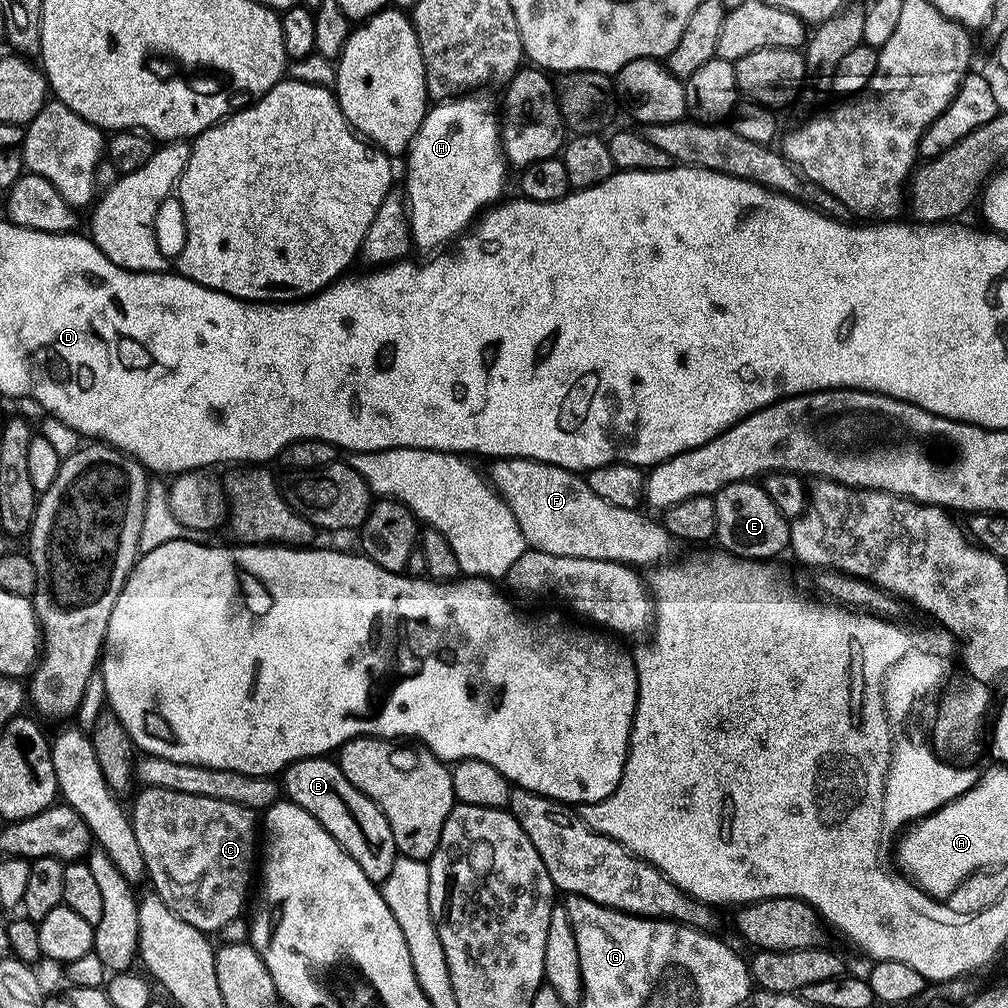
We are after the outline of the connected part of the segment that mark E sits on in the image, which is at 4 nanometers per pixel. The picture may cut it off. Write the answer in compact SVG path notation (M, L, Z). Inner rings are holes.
M745 482L742 484L731 484L717 492L715 497L717 510L717 526L715 539L724 548L723 551L729 556L737 557L741 560L751 560L753 562L772 562L775 556L787 553L792 547L792 526L789 520L784 517L782 510L770 502L770 494L756 482Z

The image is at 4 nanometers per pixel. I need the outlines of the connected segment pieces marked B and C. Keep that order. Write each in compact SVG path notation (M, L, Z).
M335 759L300 760L290 765L282 773L282 788L291 803L310 813L328 831L330 838L334 838L334 842L338 842L342 850L362 866L362 874L366 874L372 884L383 886L394 872L398 859L394 830L390 830L386 814L382 814L382 810L378 810L358 786L350 786L350 778L342 774Z
M162 786L156 788L148 788L140 797L137 795L136 809L131 809L130 819L136 837L138 838L138 846L142 846L142 854L146 858L146 866L148 867L147 879L152 880L155 895L162 898L162 902L166 902L166 906L170 906L170 910L178 918L182 918L182 922L187 922L189 926L194 926L194 930L205 934L213 934L212 932L220 932L223 928L228 928L240 915L244 912L244 907L248 904L248 891L252 888L252 871L257 871L258 856L256 860L256 824L258 828L258 816L251 808L246 806L234 806L234 802L218 802L214 798L194 798L194 794L174 794L174 790L166 790Z

